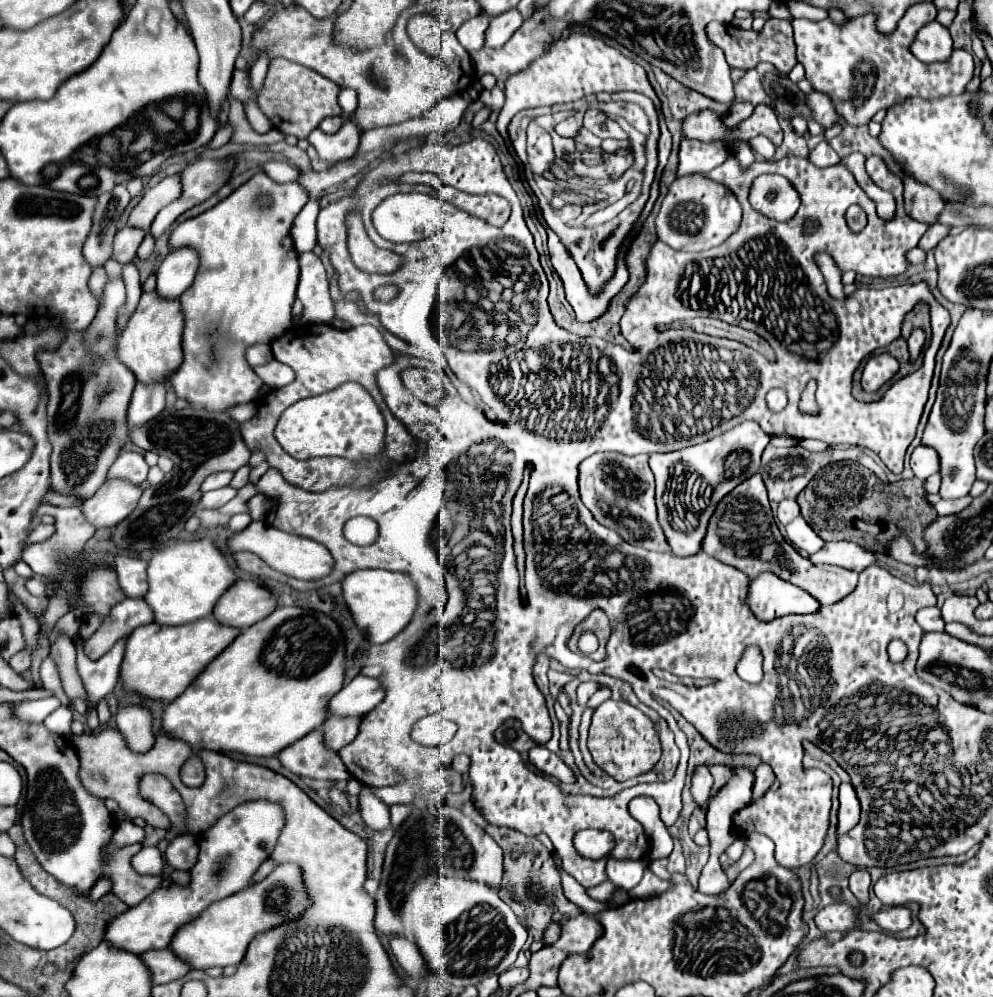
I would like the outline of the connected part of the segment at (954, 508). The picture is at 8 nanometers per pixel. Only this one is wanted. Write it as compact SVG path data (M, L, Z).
M964 496L964 498L958 498L958 500L940 500L938 504L934 504L934 508L940 516L950 516L950 514L958 514L970 502L972 502L972 496Z

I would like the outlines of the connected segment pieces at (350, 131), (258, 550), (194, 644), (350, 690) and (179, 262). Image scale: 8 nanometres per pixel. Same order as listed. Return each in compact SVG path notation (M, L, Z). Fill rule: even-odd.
M344 116L344 124L336 134L324 134L318 128L308 134L308 142L316 148L318 156L330 166L350 160L358 150L360 128L350 118L352 116Z
M252 522L246 530L238 532L230 540L230 548L232 548L232 552L240 552L240 550L254 552L264 562L268 562L274 570L288 574L288 576L294 576L294 578L302 578L302 580L322 578L322 576L330 574L330 570L334 566L334 558L328 554L326 546L314 542L310 538L298 538L296 534L286 534L282 530L274 530L266 522ZM312 548L318 548L318 550L312 550ZM290 562L294 562L294 572L290 572Z
M212 616L186 626L158 626L156 622L138 626L126 642L126 654L120 668L124 688L148 698L172 702L224 648L234 642L240 632L240 628L218 624Z
M358 674L350 684L346 684L328 706L328 714L338 716L364 716L376 704L384 700L384 686L370 676Z
M178 248L172 250L160 264L156 278L158 278L158 294L162 298L178 298L194 280L198 270L198 250L194 248Z

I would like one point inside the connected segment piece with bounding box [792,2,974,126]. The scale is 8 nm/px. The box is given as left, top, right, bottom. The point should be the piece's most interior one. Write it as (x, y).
(862, 71)

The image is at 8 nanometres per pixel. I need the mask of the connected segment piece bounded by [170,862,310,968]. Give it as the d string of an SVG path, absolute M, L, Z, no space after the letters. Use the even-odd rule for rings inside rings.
M286 862L276 866L276 870L262 882L250 884L238 894L232 894L208 906L204 914L200 914L200 918L184 924L174 934L170 948L174 948L174 952L184 958L192 968L210 968L212 964L220 964L220 968L224 968L230 964L238 964L244 958L246 948L254 936L262 934L262 930L282 926L282 922L302 918L308 908L310 898L302 882L302 870Z

